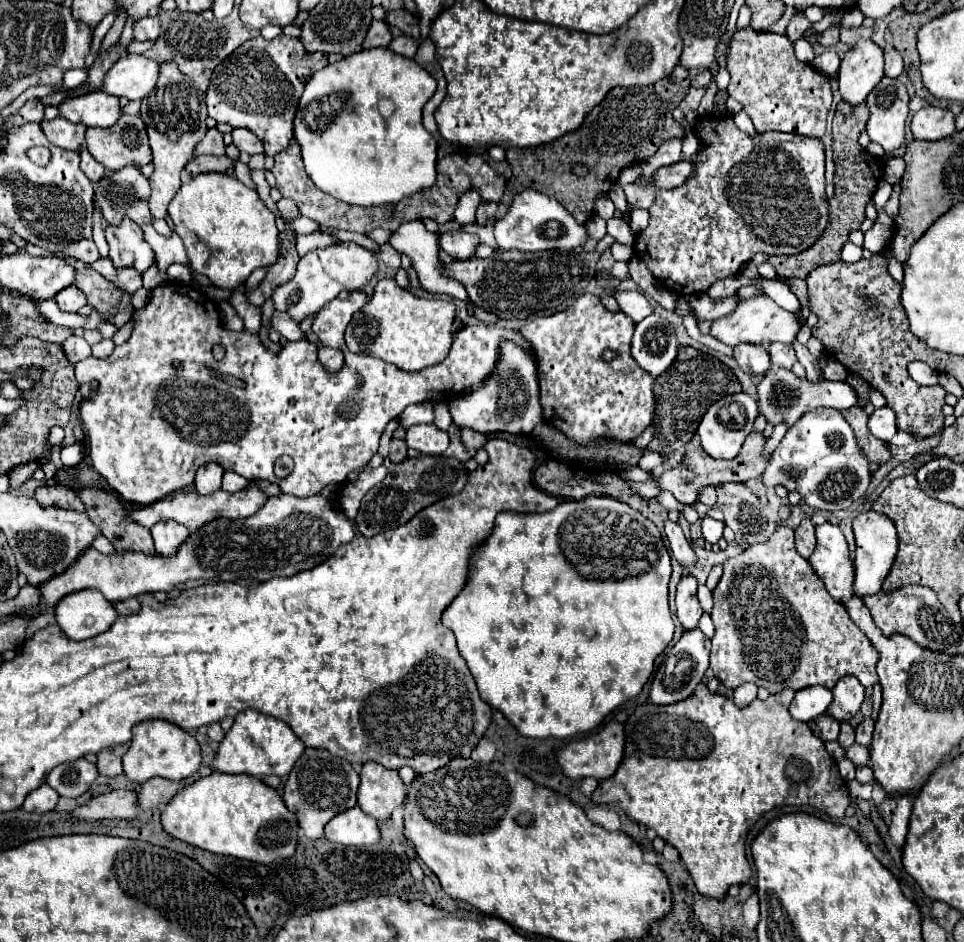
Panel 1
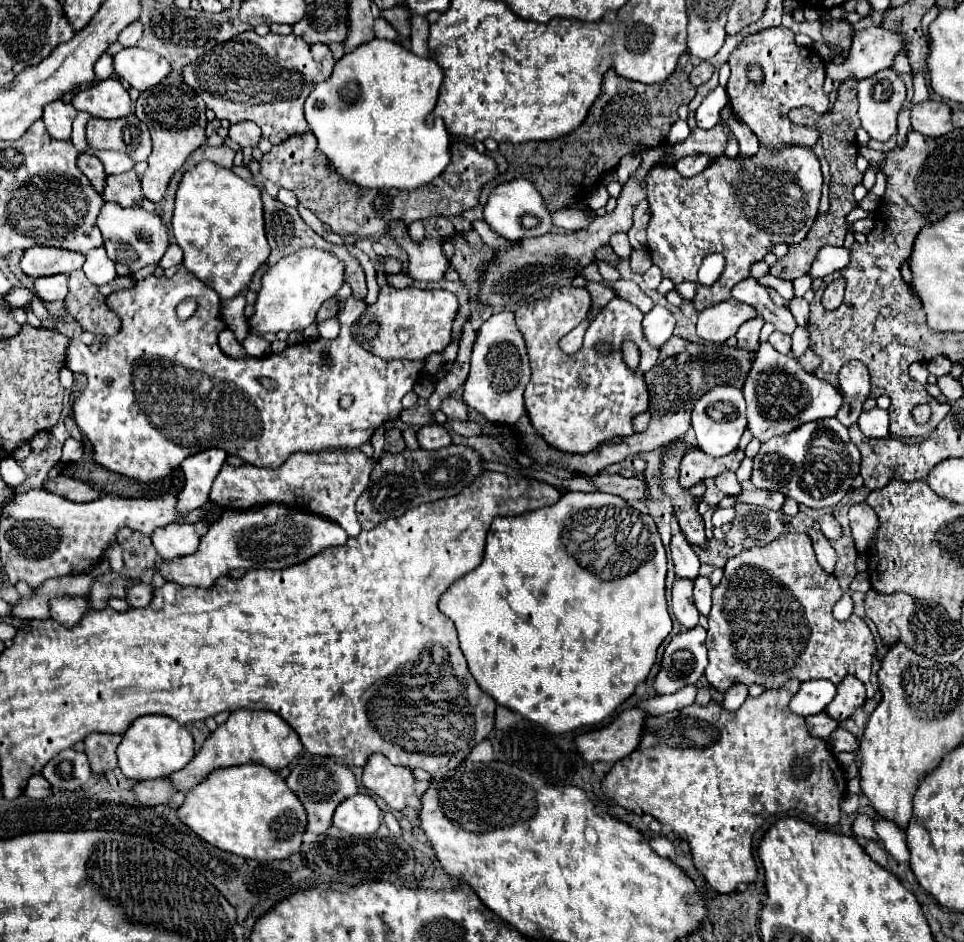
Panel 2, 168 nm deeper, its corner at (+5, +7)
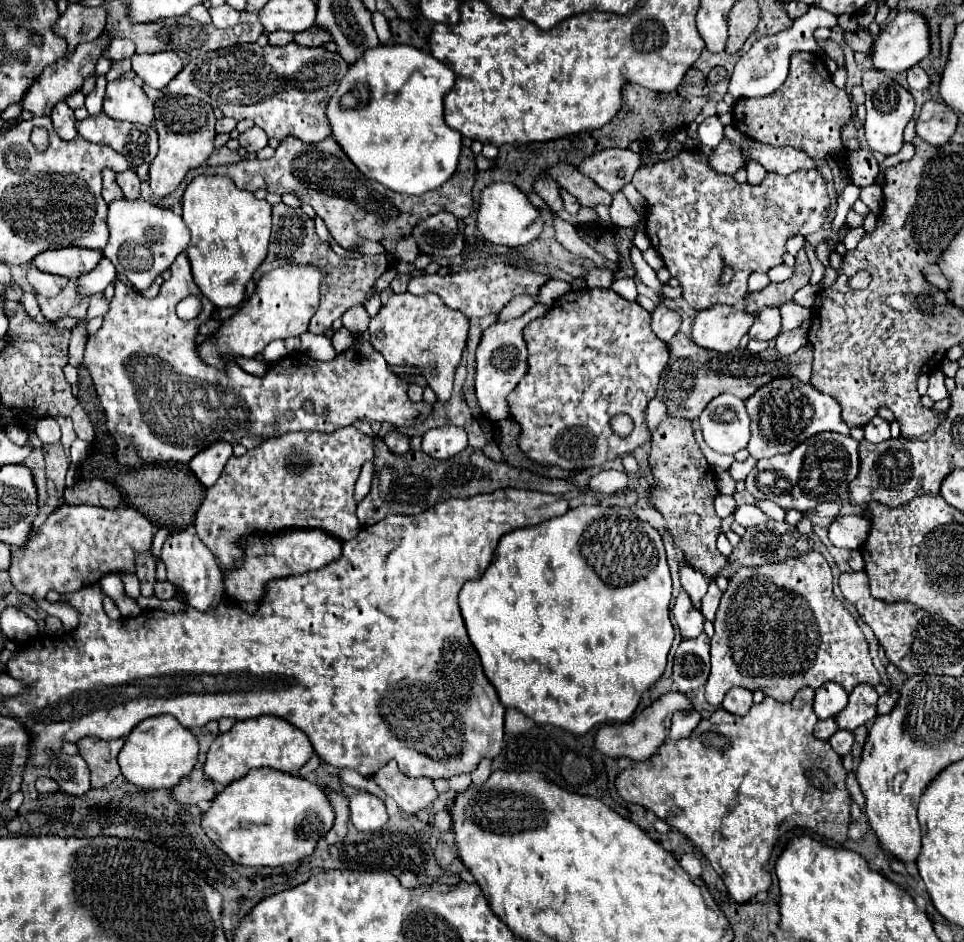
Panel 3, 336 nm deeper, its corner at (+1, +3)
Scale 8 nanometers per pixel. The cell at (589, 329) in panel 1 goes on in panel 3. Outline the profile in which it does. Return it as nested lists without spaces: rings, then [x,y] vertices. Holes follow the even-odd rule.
[[[583,289],[565,293],[541,319],[531,321],[523,329],[529,347],[529,369],[509,395],[509,407],[513,419],[521,425],[519,447],[527,457],[545,465],[583,471],[631,453],[651,437],[645,425],[645,409],[655,397],[669,351],[667,343],[653,335],[649,323],[649,311],[637,301],[627,301],[611,289]],[[619,413],[625,413],[635,421],[635,429],[627,437],[619,437],[611,429],[609,421]]]

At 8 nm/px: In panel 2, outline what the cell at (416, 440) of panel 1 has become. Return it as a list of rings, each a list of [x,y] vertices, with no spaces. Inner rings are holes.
[[[431,423],[431,425],[423,425],[423,427],[417,431],[417,441],[419,441],[419,445],[421,445],[423,449],[433,451],[433,449],[449,447],[449,445],[451,445],[451,435],[449,435],[449,431],[447,431],[443,425]]]

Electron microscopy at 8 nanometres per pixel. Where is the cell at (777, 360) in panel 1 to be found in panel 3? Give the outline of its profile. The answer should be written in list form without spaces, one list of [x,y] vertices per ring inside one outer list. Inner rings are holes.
[[[793,329],[789,333],[781,333],[775,339],[775,349],[783,355],[791,355],[795,353],[799,347],[803,347],[803,343],[807,343],[807,333],[801,329]]]

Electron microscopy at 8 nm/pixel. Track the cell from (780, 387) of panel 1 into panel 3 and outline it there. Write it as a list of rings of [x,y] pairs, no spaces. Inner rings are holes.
[[[795,377],[773,379],[773,383],[759,387],[745,401],[745,405],[751,417],[751,439],[747,447],[755,459],[773,457],[777,453],[789,453],[801,441],[821,431],[837,431],[849,435],[849,427],[843,423],[837,399],[823,395],[821,391],[811,387],[811,383],[803,383]]]

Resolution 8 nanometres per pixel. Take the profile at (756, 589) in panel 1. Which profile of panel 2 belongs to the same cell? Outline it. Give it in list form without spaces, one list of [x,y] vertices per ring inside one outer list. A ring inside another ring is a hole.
[[[787,533],[767,547],[753,547],[751,551],[731,557],[725,565],[721,583],[713,589],[713,607],[706,637],[709,665],[705,677],[709,685],[717,691],[727,691],[731,683],[759,683],[765,689],[779,689],[793,677],[799,681],[829,679],[839,685],[845,675],[855,675],[859,681],[867,683],[877,645],[867,623],[855,613],[847,621],[837,621],[833,617],[831,611],[839,599],[839,583],[817,563],[809,535]]]

